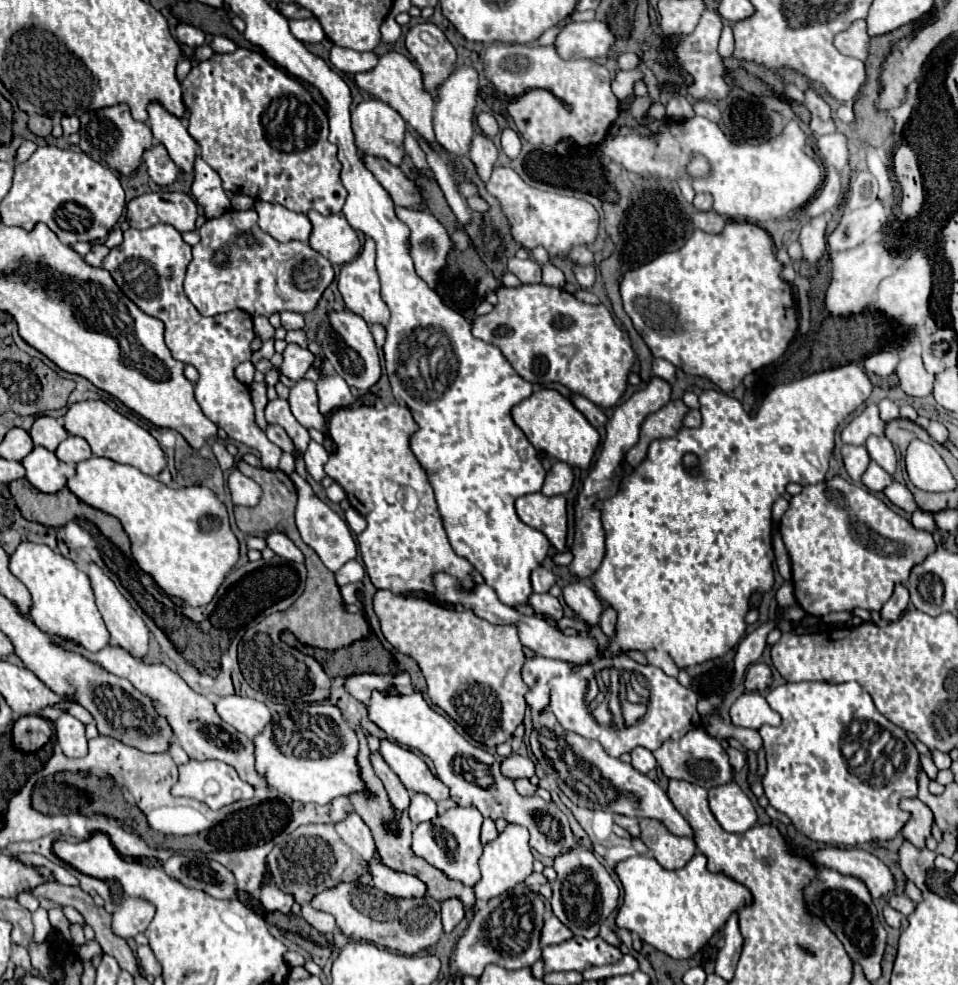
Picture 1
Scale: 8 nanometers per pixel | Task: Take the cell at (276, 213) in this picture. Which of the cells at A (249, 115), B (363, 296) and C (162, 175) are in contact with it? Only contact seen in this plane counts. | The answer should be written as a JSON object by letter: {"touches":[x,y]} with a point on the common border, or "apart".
{"A":{"touches":[282,205]},"B":"apart","C":"apart"}

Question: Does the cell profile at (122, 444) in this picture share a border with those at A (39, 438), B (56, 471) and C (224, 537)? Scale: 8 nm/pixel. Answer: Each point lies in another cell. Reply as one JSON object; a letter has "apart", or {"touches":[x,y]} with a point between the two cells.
{"A":{"touches":[65,427]},"B":"apart","C":{"touches":[125,464]}}

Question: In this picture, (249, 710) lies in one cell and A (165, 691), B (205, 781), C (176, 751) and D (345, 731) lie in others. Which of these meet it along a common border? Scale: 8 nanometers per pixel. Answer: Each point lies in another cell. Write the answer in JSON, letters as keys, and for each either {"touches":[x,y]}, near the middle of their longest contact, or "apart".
{"A":{"touches":[226,722]},"B":"apart","C":"apart","D":{"touches":[263,727]}}

